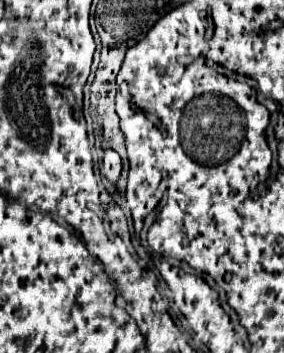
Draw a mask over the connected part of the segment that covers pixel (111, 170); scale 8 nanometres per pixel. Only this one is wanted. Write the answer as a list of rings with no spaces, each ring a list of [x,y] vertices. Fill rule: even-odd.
[[[105,149],[105,155],[103,155],[103,175],[107,177],[109,183],[117,183],[119,177],[121,177],[121,157],[115,149]]]

